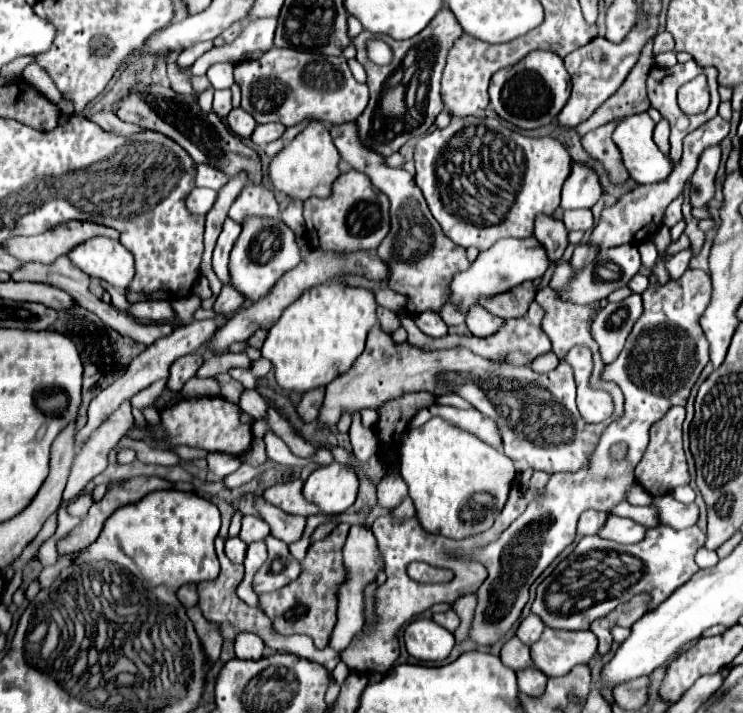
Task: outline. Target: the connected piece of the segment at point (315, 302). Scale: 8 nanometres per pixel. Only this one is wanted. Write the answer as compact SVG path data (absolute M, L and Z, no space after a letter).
M322 284L304 290L298 300L284 308L278 322L268 330L262 356L272 362L276 382L288 392L308 392L328 386L344 374L362 354L366 334L376 324L376 300L366 288Z

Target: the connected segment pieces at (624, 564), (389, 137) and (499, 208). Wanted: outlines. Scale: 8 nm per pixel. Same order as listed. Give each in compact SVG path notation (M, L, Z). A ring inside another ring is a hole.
M664 524L650 528L642 542L630 546L598 536L584 536L578 542L576 552L562 560L556 570L538 586L532 612L538 614L550 628L586 630L596 618L606 616L618 604L640 592L652 594L652 610L698 572L694 554L700 546L704 546L704 542L706 534L698 526L674 530Z
M444 8L430 22L430 26L426 26L426 30L422 30L420 34L416 34L410 40L394 42L394 40L390 40L390 36L386 36L386 42L390 42L390 46L394 50L392 68L372 68L372 62L366 58L366 42L372 38L368 30L362 30L352 40L352 44L356 46L356 52L358 52L356 60L364 66L364 70L368 74L366 84L370 88L370 102L368 102L366 110L362 112L362 116L356 120L358 138L366 148L388 158L390 154L398 152L400 146L404 146L410 138L418 138L430 130L436 116L444 110L444 102L440 96L440 78L442 78L444 66L446 66L446 58L448 58L450 48L462 34L464 34L464 30L460 28L456 16L448 8ZM402 74L414 74L414 84L410 82L410 92L404 94L402 104L388 104L386 102L388 84L390 84L390 88L396 88L398 84L402 84Z
M470 116L470 118L452 118L452 122L446 126L446 128L436 128L434 132L422 136L418 142L416 142L416 148L414 148L414 164L416 164L416 184L418 188L422 190L426 202L428 202L428 208L432 212L432 216L438 220L438 224L442 226L444 234L458 246L476 246L478 250L486 250L490 248L496 240L500 238L530 238L532 236L532 230L534 230L534 218L538 214L546 214L546 216L552 216L554 210L558 208L560 204L560 190L562 190L562 184L564 180L568 178L572 166L570 166L570 154L566 152L566 148L554 140L554 138L526 138L518 132L512 132L510 128L502 126L502 124L496 124L496 128L490 132L490 128L486 126L484 128L484 122L492 124L492 120L496 122L496 118L478 118L478 116Z

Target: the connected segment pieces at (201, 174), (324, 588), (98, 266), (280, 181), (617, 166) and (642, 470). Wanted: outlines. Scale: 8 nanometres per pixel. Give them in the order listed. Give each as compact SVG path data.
M204 164L196 166L196 186L220 190L226 182L228 182L228 176L222 174L220 170L216 170L212 166L204 166Z
M338 524L326 538L312 542L302 562L302 574L294 582L290 582L278 592L258 596L260 608L266 612L266 616L272 620L274 628L280 634L306 634L314 640L314 646L318 650L328 646L332 628L336 624L336 590L344 576L342 546L348 536L348 530L350 524Z
M90 238L68 252L68 258L90 276L98 276L116 288L128 288L134 278L134 258L116 240Z
M312 120L290 144L286 144L270 162L270 180L278 192L288 194L290 198L306 200L310 196L324 198L330 194L332 182L338 178L338 160L340 154L332 144L332 136L324 124Z
M612 120L608 124L588 132L586 136L582 136L582 148L604 166L608 180L614 186L622 186L630 176L626 166L622 166L622 154L620 154L618 146L614 146L614 140L612 140L612 132L618 126L618 122L620 120Z
M674 406L666 412L662 420L658 420L658 426L652 426L650 432L650 444L644 454L644 462L636 466L636 480L652 494L662 496L670 494L678 486L686 486L690 482L686 456L682 450L682 422L684 422L684 408Z

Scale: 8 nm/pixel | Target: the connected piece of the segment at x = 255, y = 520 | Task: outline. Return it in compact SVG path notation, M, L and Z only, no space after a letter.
M244 516L244 518L242 518L240 538L242 538L246 544L262 542L262 540L266 540L268 534L270 534L270 526L268 526L262 518L258 518L258 516Z

